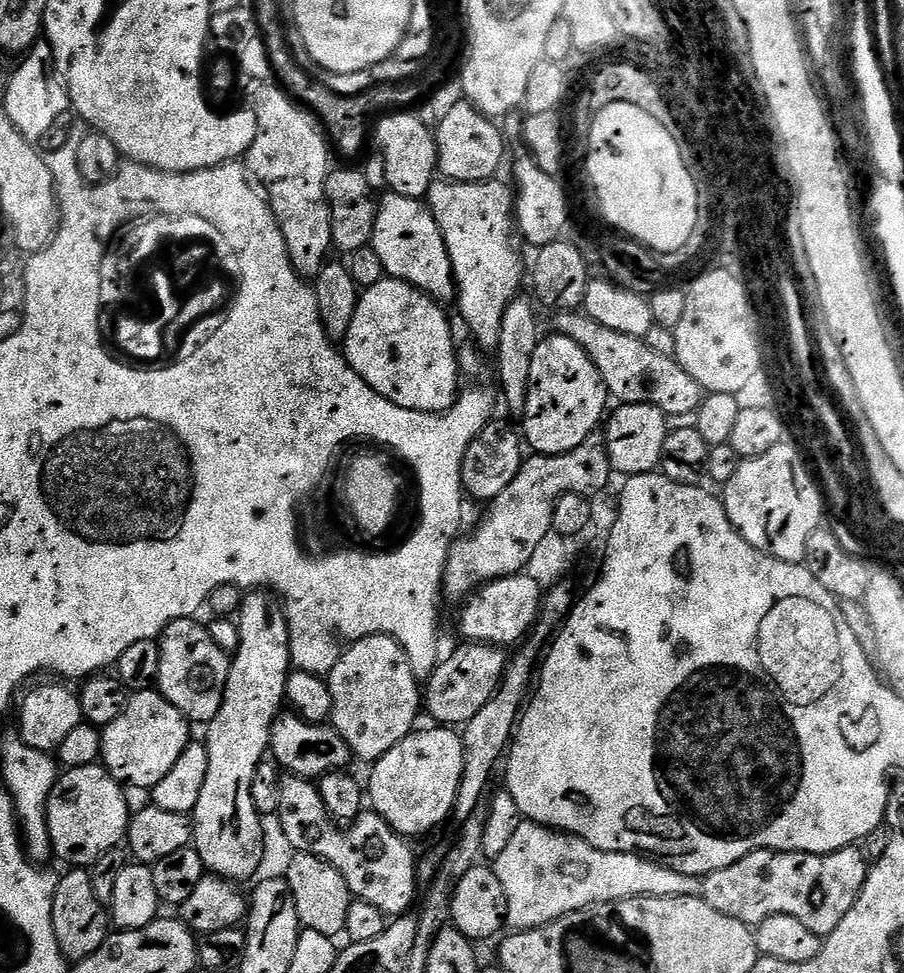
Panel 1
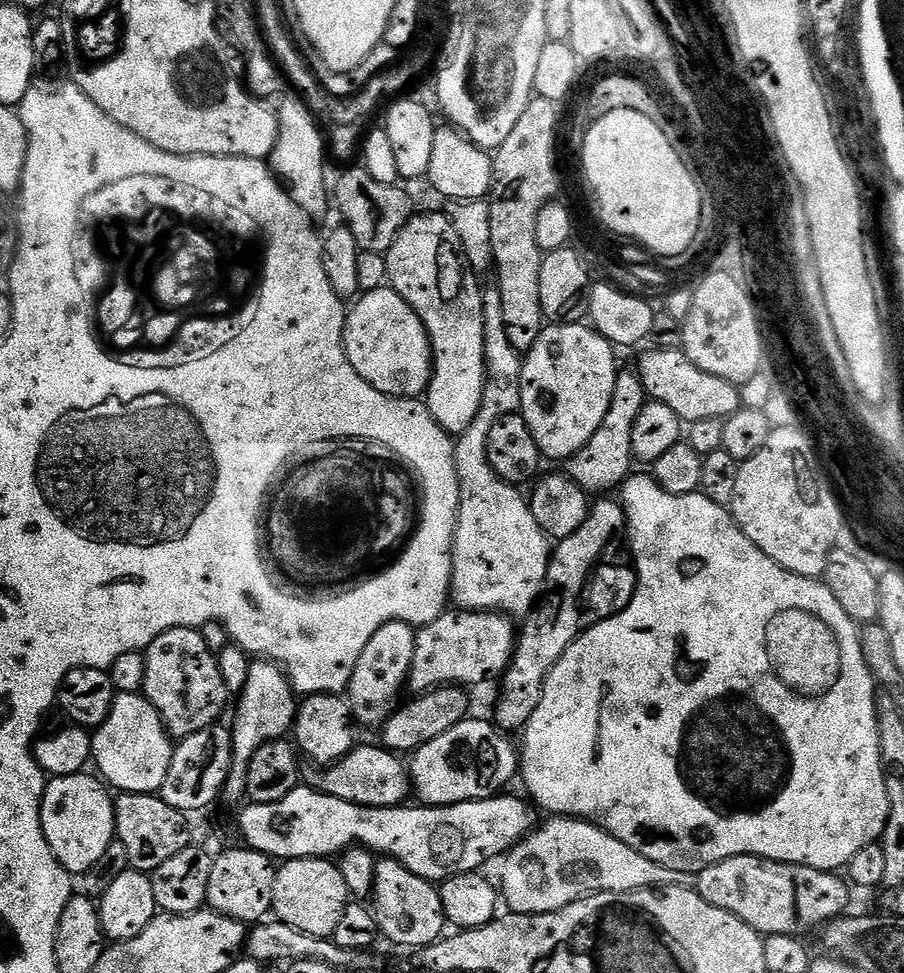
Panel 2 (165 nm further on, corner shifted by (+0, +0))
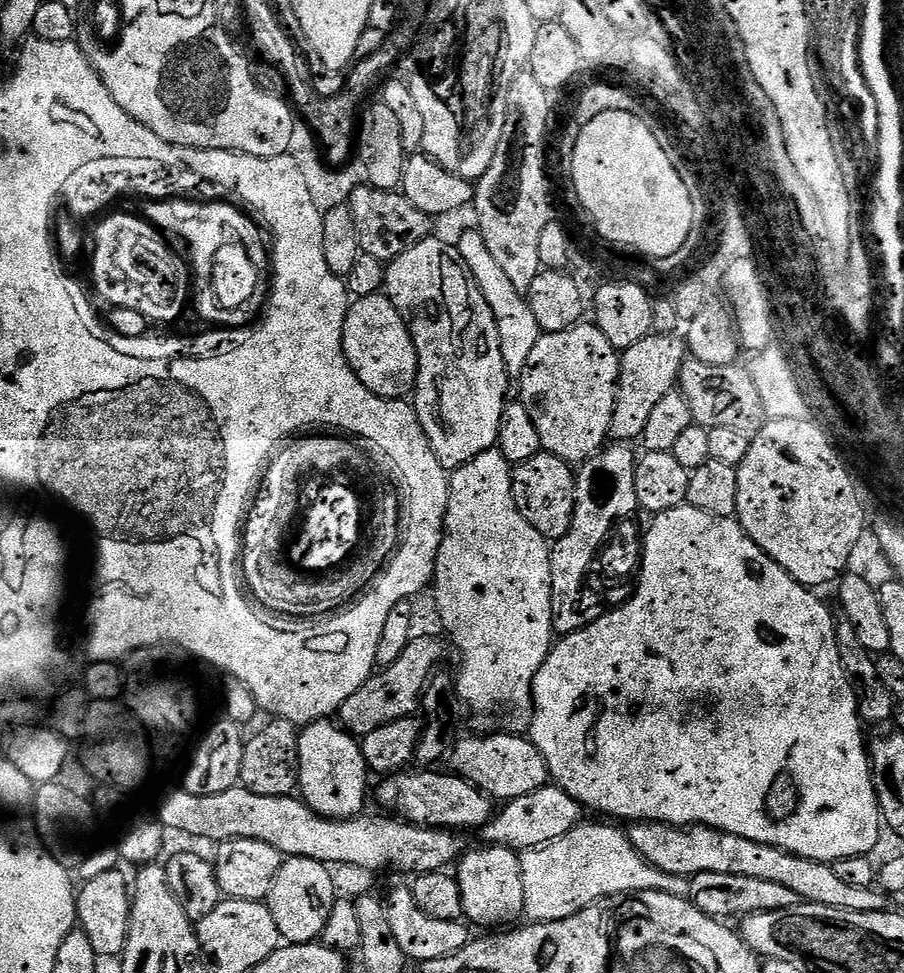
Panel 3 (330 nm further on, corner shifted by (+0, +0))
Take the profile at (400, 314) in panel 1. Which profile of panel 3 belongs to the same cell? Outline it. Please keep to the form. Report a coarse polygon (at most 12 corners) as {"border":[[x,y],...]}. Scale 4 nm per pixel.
{"border":[[387,295],[351,301],[344,353],[387,400],[411,397],[420,355]]}

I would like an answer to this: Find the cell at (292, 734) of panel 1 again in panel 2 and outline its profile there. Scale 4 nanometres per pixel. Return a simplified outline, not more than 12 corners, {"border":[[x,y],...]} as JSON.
{"border":[[372,744],[312,766],[309,788],[359,808],[399,808],[405,761]]}

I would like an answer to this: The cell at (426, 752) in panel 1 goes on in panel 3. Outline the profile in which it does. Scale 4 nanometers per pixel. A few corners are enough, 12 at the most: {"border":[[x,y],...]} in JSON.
{"border":[[467,736],[451,771],[495,801],[549,783],[531,739]]}

